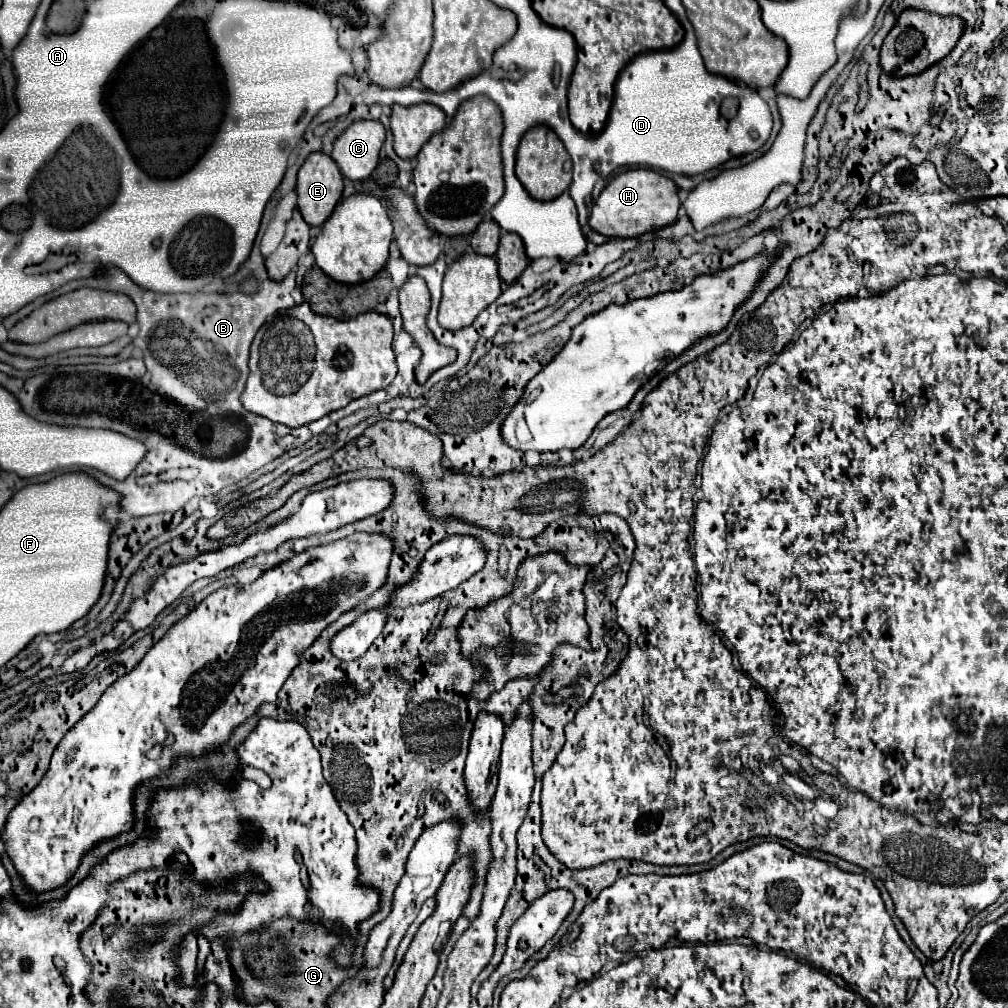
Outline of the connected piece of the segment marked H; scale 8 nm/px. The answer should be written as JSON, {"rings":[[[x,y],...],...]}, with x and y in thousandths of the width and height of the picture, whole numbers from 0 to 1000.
{"rings":[[[624,169],[610,175],[592,200],[588,202],[584,224],[604,236],[632,236],[642,230],[660,226],[672,218],[672,208],[676,200],[672,194],[672,185],[666,177],[648,169]]]}

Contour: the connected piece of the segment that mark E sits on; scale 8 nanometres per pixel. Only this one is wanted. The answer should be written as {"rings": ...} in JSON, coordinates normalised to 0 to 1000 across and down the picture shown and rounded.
{"rings":[[[313,151],[297,169],[295,204],[307,224],[320,224],[338,198],[340,175],[328,155]]]}

